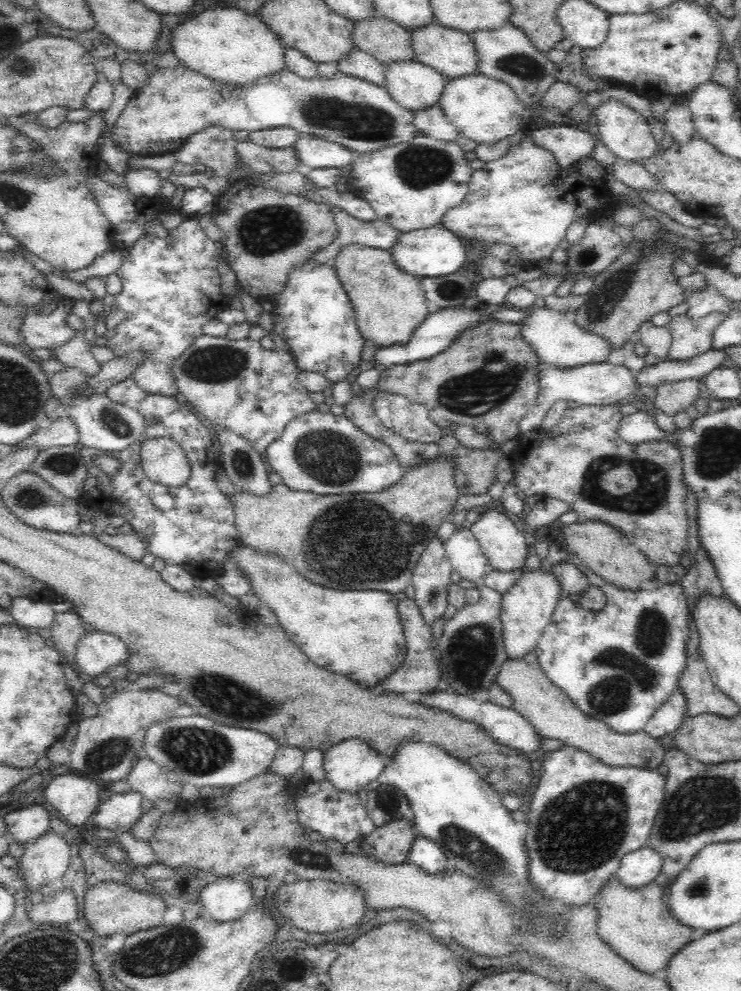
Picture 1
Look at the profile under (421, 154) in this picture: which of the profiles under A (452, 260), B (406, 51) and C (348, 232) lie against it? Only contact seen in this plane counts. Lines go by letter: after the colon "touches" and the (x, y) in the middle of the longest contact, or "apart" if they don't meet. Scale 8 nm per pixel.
A: touches (419, 228)
B: apart
C: touches (389, 224)

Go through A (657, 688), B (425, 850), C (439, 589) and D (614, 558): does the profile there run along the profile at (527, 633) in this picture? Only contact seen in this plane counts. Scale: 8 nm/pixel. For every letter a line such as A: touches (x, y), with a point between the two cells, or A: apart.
A: touches (546, 624)
B: apart
C: apart
D: apart

